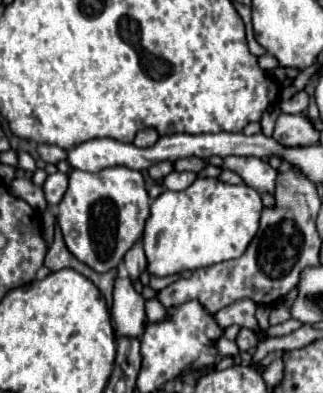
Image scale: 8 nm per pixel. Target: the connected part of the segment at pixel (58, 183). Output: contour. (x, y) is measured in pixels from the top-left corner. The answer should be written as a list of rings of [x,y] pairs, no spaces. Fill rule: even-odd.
[[[62,172],[50,174],[44,182],[44,194],[46,194],[48,204],[60,204],[66,190],[68,190],[68,176]]]

